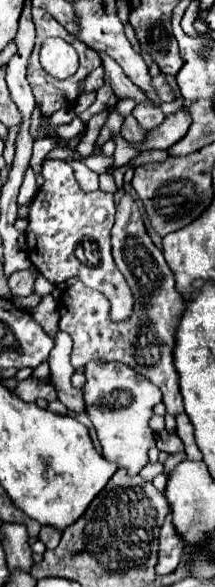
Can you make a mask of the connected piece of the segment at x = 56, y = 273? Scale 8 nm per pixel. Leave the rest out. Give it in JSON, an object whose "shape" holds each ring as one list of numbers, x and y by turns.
{"shape":[[45,161,43,177,45,183,29,205,29,227,25,231,29,261,55,285,77,277,87,287,101,291,111,301,111,317,123,321,133,311,133,293,111,257,109,231,115,219,113,193,85,193,67,161]]}

